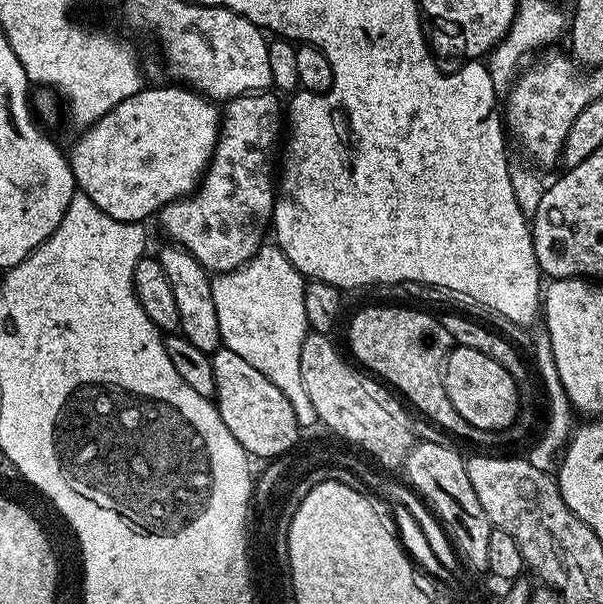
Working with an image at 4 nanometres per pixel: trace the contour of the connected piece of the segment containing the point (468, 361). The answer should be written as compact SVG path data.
M472 347L451 348L446 354L442 382L452 407L477 431L506 429L518 418L518 388L512 375L496 359L488 359L488 355L472 351Z

